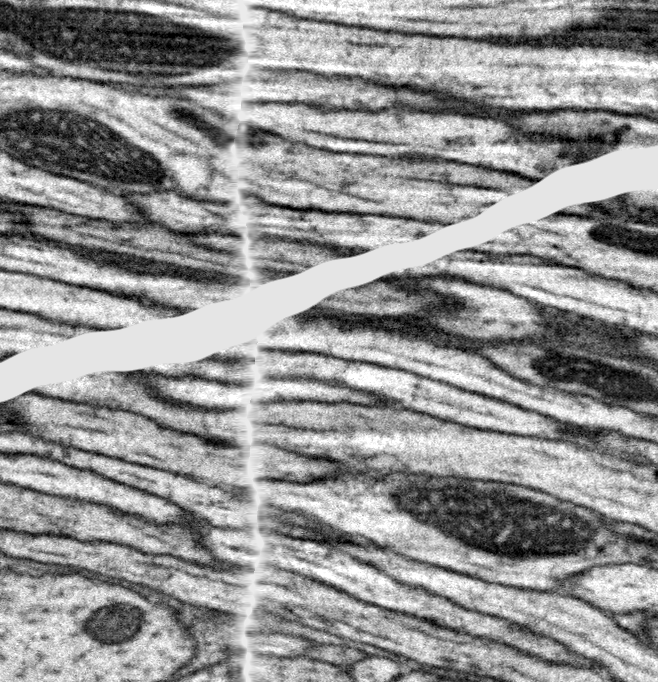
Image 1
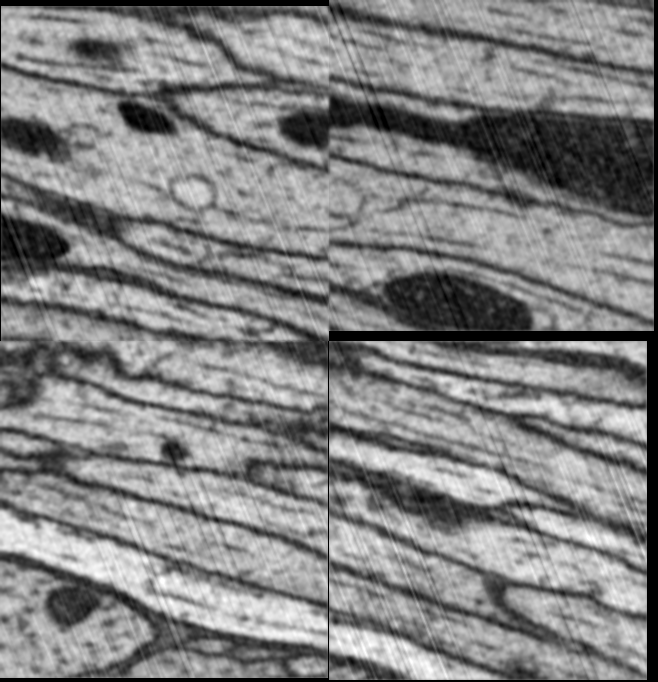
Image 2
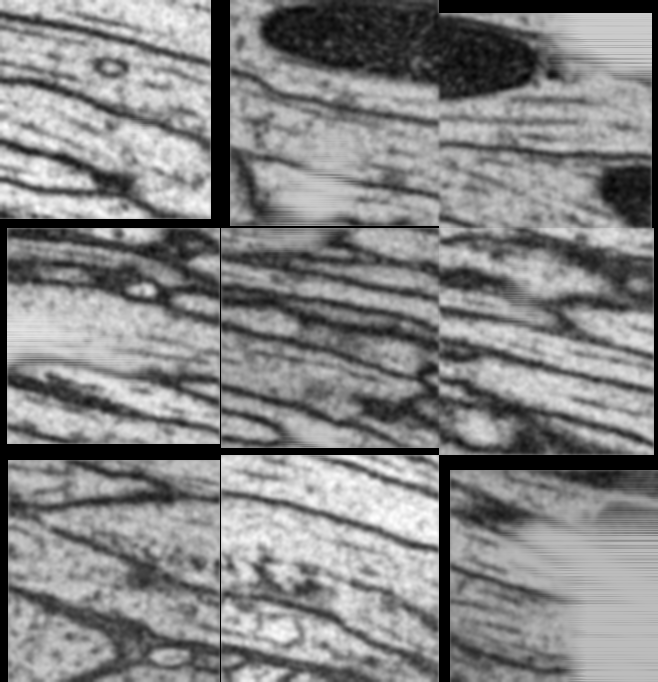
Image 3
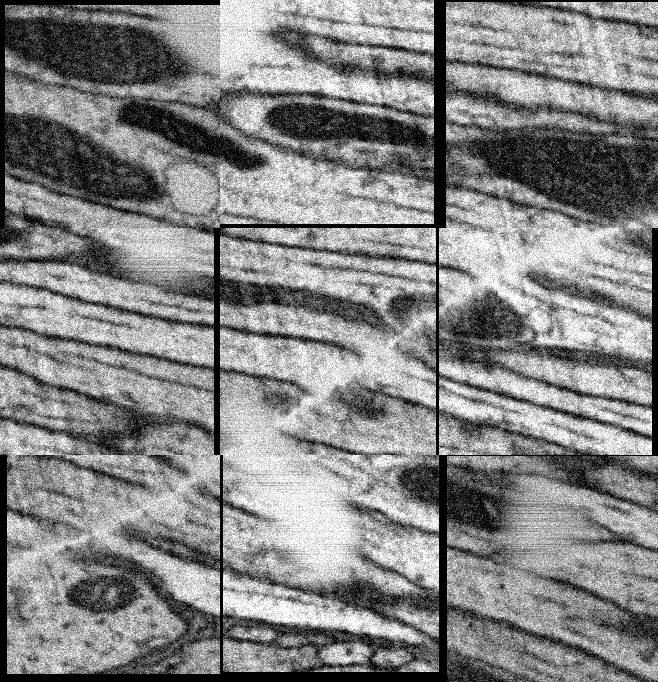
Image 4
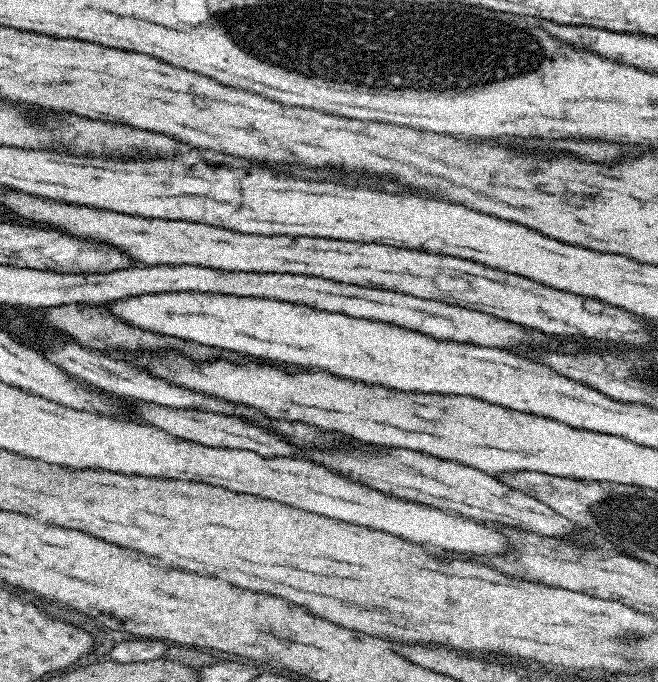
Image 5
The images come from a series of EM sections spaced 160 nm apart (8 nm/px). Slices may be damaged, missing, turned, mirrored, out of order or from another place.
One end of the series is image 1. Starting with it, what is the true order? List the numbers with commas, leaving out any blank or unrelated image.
1, 4, 2, 3, 5

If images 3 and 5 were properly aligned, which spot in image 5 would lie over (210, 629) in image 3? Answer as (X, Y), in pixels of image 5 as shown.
(202, 624)

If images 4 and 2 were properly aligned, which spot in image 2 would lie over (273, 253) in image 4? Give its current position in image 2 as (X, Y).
(283, 256)

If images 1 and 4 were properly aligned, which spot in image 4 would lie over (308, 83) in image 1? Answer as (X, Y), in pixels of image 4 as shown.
(299, 97)

